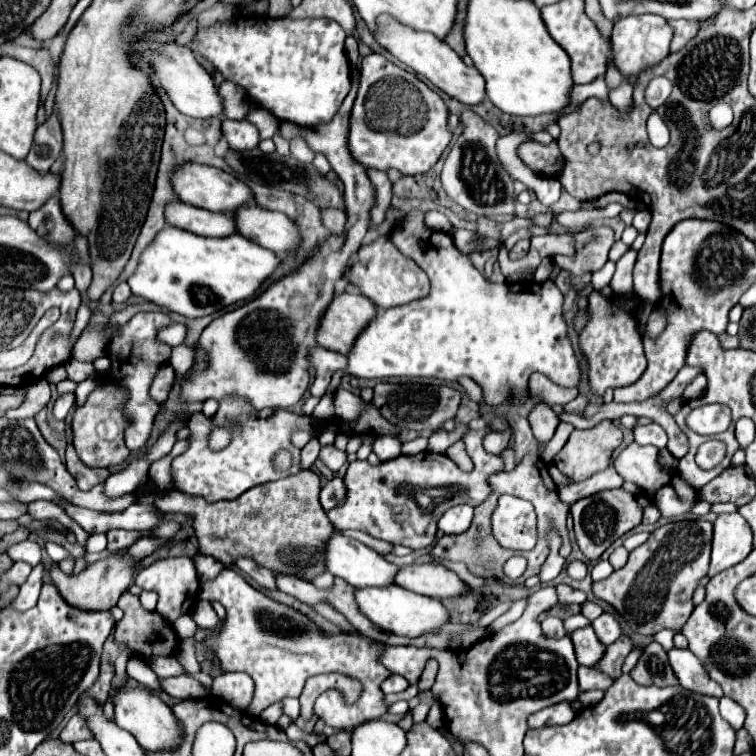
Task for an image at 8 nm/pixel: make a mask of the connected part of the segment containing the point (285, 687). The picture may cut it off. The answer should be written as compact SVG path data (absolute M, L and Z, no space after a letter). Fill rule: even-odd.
M224 567L212 581L204 581L198 595L206 601L216 599L226 609L226 619L218 635L208 635L202 643L214 653L222 673L244 671L254 679L256 693L252 705L248 707L254 715L260 715L268 705L280 701L282 697L300 697L302 681L320 673L344 673L358 679L364 687L362 697L354 705L346 705L338 691L322 693L316 701L316 717L320 717L326 725L352 733L354 727L364 721L372 721L388 713L389 705L384 703L380 686L392 675L392 671L378 661L384 651L382 643L358 633L326 635L300 611L278 603L248 585L232 567Z

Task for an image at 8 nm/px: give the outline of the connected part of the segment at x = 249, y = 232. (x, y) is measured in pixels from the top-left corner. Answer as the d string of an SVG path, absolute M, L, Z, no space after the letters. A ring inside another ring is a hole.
M244 205L244 209L232 213L232 219L236 221L238 235L248 237L248 241L262 245L276 255L292 253L298 247L298 229L284 213L258 205Z

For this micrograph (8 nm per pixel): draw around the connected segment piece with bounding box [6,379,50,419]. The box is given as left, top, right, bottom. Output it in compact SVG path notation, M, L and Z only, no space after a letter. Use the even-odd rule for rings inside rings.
M40 379L40 381L32 383L32 385L28 385L26 389L28 389L28 397L24 397L24 403L20 407L6 413L8 419L34 417L50 401L50 385L48 385L46 379Z

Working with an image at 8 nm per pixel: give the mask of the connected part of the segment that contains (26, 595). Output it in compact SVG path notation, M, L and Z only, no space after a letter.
M38 563L38 565L32 569L28 581L20 587L20 593L18 593L18 597L10 603L10 607L14 607L16 611L32 609L32 607L36 605L36 601L38 601L38 595L40 595L42 583L44 583L44 581L42 581L42 579L44 579L44 573L46 573L44 565Z

